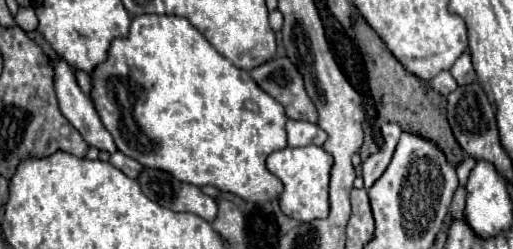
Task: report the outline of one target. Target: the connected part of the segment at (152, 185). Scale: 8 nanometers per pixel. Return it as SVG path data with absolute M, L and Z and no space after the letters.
M143 170L139 184L147 198L173 210L173 212L191 212L207 222L217 218L217 202L211 196L205 196L197 186L175 180L163 170Z

